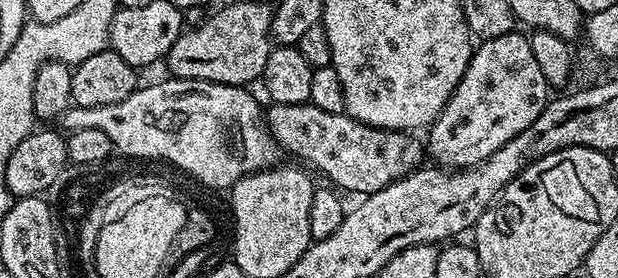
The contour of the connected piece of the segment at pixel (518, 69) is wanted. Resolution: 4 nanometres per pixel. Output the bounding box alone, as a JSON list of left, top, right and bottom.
[429,30,549,169]

